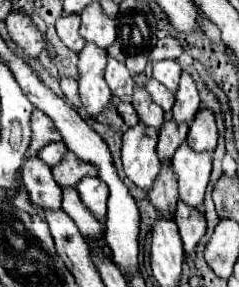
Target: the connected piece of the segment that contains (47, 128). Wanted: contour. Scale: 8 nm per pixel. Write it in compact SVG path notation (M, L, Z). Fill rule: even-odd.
M34 109L34 113L32 113L32 143L30 143L26 157L34 157L46 143L60 141L60 137L62 135L58 135L58 129L50 121L50 117L46 113Z

